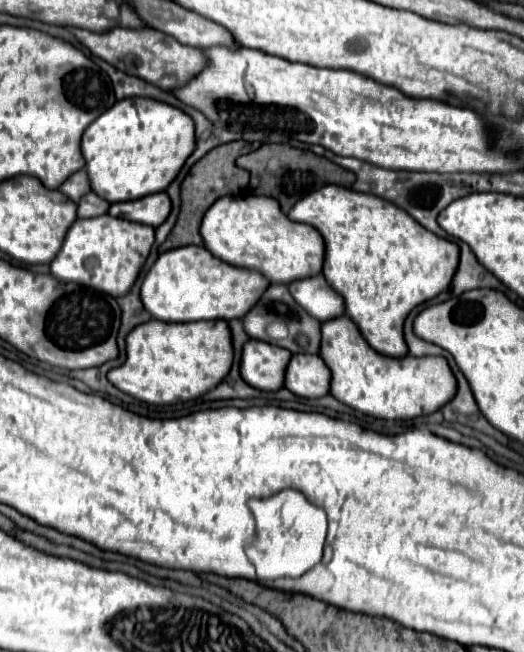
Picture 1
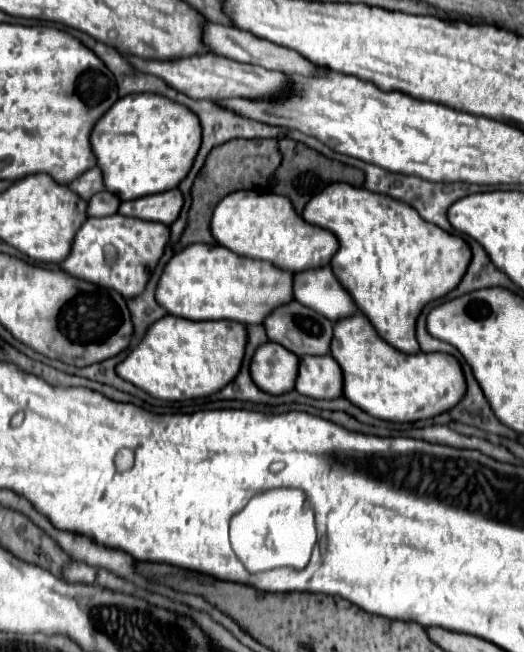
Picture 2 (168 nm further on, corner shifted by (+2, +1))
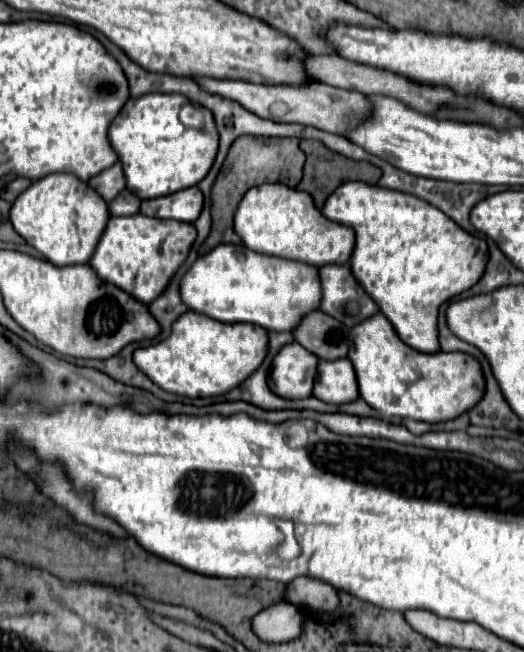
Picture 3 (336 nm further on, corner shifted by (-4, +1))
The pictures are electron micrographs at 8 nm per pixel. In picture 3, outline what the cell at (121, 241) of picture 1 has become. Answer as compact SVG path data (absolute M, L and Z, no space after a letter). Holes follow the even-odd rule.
M140 213L130 217L110 217L88 265L100 279L148 305L166 289L168 281L186 259L194 237L196 229L192 223L152 219Z

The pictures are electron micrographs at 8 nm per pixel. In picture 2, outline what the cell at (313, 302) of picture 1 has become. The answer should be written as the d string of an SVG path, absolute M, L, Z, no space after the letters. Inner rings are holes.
M330 267L308 269L294 275L294 297L330 321L340 321L358 311L350 293L340 285Z

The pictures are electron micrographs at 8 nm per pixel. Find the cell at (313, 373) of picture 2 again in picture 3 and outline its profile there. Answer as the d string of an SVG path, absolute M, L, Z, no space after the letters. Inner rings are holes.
M348 359L320 361L312 393L316 399L334 405L342 405L358 399L356 375L352 363Z

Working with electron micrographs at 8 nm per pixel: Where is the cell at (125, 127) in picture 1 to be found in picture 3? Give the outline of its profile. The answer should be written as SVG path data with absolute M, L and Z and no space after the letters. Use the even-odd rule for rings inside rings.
M148 93L138 99L130 99L118 117L112 121L108 129L108 139L112 149L118 153L118 159L124 169L126 177L126 189L136 193L140 199L152 199L168 193L176 193L184 187L198 185L208 173L208 169L214 163L216 151L218 151L218 133L214 125L212 113L186 99L184 95L172 95L172 93Z

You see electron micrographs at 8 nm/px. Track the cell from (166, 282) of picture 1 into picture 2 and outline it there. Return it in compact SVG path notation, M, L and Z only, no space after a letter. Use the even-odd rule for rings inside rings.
M192 245L176 253L156 287L158 303L170 313L192 321L230 319L244 325L258 325L274 307L294 299L294 275L268 261L254 261L220 245Z

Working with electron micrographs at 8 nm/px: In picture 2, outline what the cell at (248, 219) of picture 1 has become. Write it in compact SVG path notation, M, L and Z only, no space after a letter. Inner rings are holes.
M256 191L230 193L214 209L212 233L216 241L226 249L242 257L270 261L276 267L290 273L326 267L330 265L334 253L338 251L338 239L334 233L302 221L290 199L274 193Z

